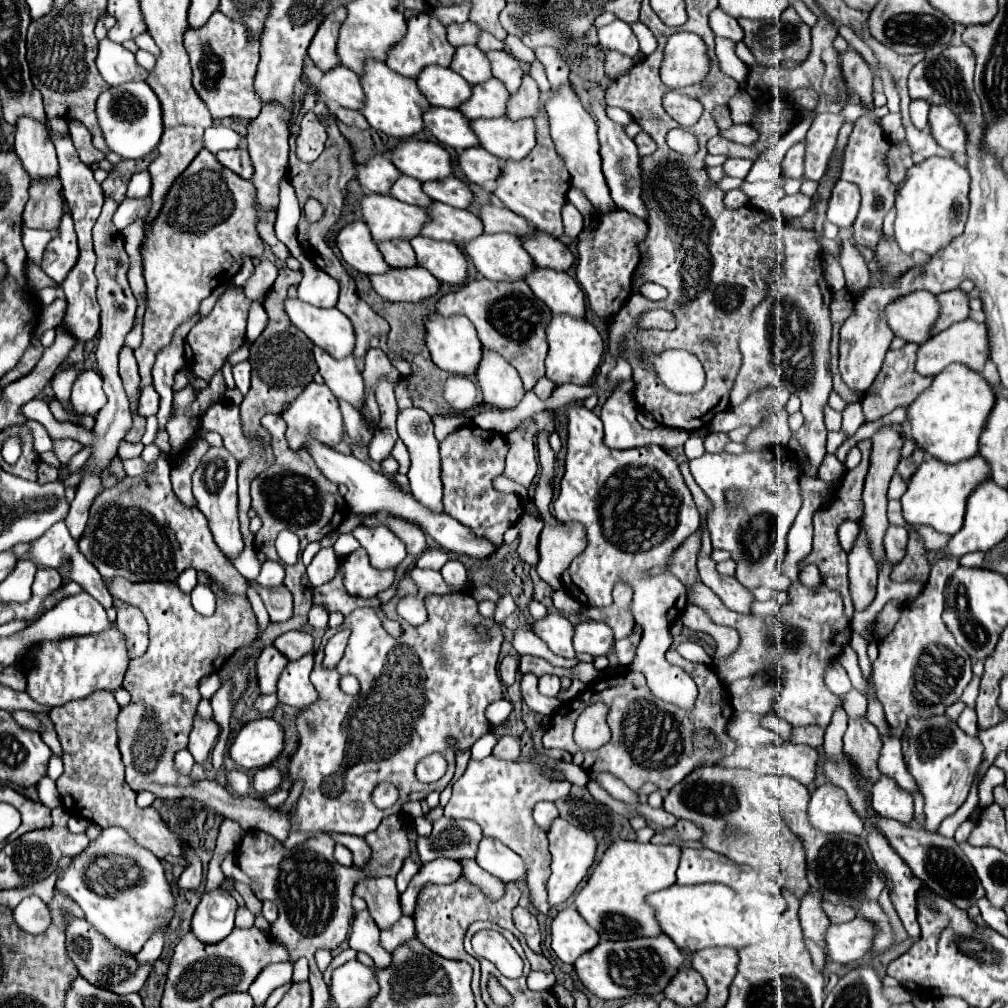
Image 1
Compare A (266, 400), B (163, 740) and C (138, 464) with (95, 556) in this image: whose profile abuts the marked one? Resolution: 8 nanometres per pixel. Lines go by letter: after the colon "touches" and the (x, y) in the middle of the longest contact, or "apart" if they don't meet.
A: apart
B: touches (138, 581)
C: touches (137, 476)

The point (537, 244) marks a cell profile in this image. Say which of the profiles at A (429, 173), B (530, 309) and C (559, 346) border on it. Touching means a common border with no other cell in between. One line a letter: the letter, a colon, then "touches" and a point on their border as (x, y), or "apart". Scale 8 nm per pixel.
A: apart
B: apart
C: apart

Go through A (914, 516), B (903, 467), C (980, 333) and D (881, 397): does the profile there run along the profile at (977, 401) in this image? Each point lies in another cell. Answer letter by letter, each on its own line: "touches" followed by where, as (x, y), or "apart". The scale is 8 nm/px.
A: touches (951, 463)
B: touches (923, 448)
C: touches (960, 363)
D: touches (922, 391)

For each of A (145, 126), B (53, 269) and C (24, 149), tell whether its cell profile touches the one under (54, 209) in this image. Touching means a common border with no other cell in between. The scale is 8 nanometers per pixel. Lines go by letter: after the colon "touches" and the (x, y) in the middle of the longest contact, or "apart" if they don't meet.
A: apart
B: touches (60, 220)
C: touches (44, 180)

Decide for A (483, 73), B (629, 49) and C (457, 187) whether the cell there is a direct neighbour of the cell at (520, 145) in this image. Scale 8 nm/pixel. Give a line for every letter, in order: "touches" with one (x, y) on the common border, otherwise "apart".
A: apart
B: apart
C: apart

